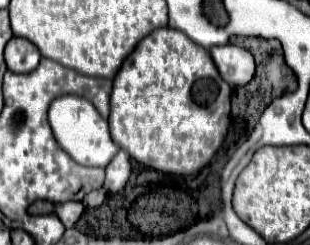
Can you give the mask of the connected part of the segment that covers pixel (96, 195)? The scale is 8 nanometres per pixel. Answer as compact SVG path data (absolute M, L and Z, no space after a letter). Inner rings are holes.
M97 189L97 191L91 191L85 199L83 199L83 205L85 207L99 207L101 203L103 203L103 199L105 199L105 189Z

